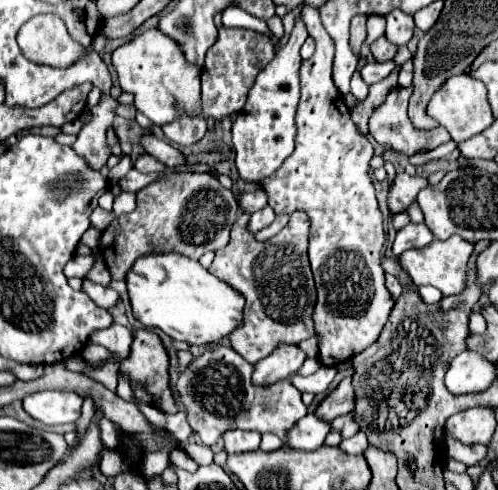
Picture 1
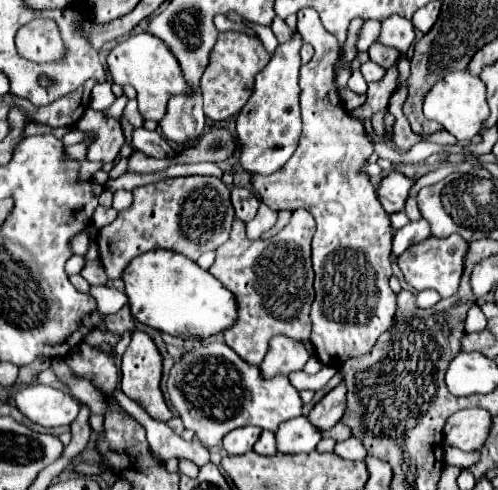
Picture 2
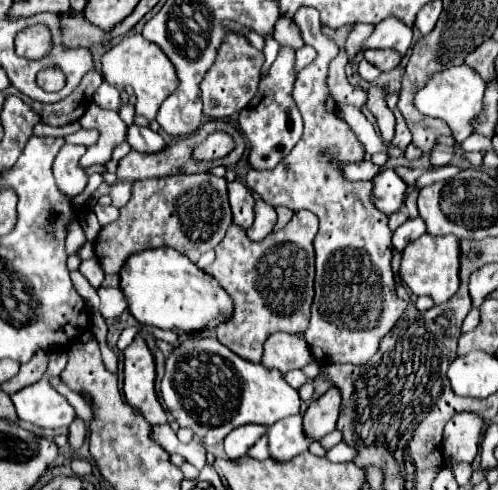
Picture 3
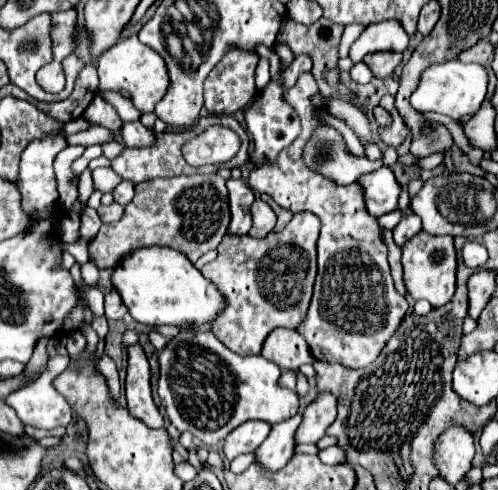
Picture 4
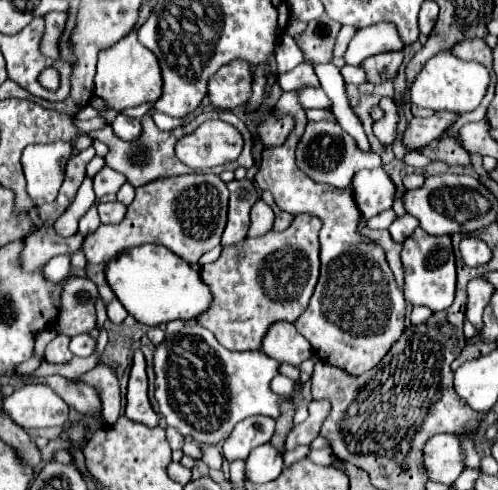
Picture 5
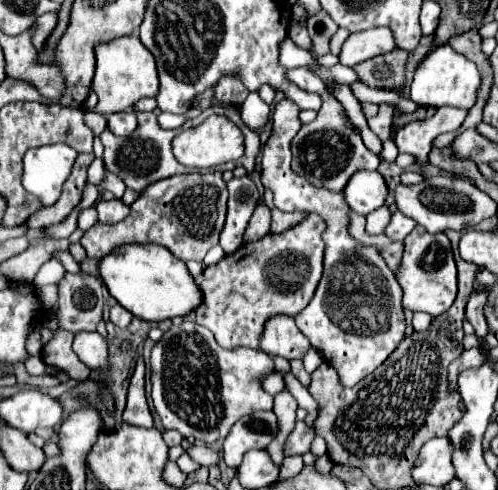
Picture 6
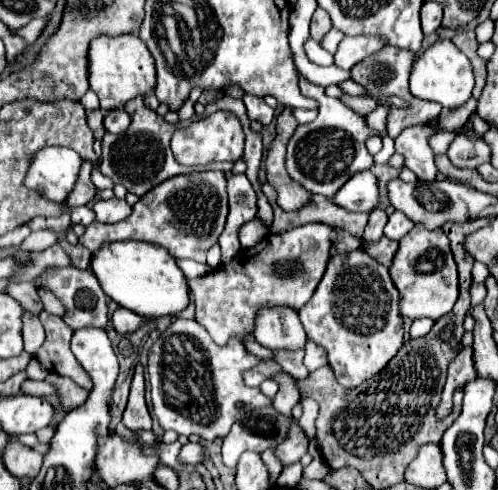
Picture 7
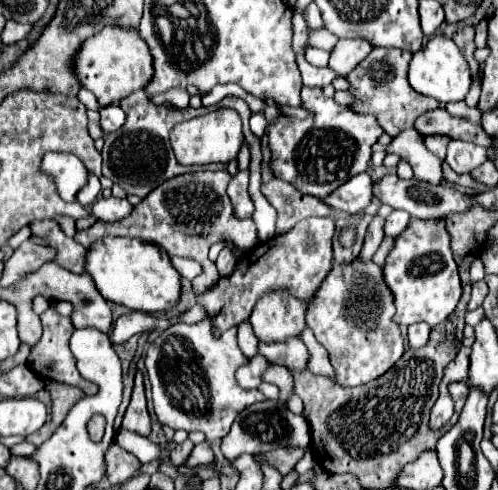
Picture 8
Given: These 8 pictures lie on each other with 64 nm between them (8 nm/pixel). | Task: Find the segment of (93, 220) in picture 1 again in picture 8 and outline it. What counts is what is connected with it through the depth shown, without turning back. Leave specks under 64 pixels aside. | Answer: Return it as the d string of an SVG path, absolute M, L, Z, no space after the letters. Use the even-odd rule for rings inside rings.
M102 198L102 200L96 200L92 204L92 214L102 220L102 222L116 222L116 220L122 220L126 218L128 214L132 212L132 206L130 202L124 198Z

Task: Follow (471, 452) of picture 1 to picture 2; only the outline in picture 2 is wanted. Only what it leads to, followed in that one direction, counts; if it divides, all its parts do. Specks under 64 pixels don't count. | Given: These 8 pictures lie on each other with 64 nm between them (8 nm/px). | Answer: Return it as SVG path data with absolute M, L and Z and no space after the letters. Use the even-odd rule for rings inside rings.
M446 446L446 462L462 466L462 468L470 468L472 464L476 464L480 460L480 450L474 452L464 452L456 446Z

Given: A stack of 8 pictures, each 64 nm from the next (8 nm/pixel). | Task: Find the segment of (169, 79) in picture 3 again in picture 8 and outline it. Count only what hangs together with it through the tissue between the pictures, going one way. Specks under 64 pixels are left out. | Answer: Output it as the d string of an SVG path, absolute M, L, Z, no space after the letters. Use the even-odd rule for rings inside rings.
M104 28L96 36L88 38L76 56L74 68L82 86L96 94L100 106L110 106L128 94L146 88L154 74L150 50L134 28Z

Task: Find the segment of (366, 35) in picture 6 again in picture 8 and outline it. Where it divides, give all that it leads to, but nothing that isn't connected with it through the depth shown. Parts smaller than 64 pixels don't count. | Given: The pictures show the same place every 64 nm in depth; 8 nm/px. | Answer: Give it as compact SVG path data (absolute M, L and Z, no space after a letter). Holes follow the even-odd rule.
M342 38L338 40L336 48L330 52L330 68L336 70L340 76L348 76L352 68L356 68L358 62L362 62L370 52L372 44L362 38Z

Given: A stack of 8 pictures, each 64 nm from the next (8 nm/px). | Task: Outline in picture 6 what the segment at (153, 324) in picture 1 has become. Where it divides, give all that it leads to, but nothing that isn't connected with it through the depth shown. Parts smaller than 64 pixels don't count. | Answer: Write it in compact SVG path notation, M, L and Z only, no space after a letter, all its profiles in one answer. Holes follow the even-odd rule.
M128 244L100 262L100 276L120 306L146 322L162 322L194 312L204 296L186 264L158 244Z

